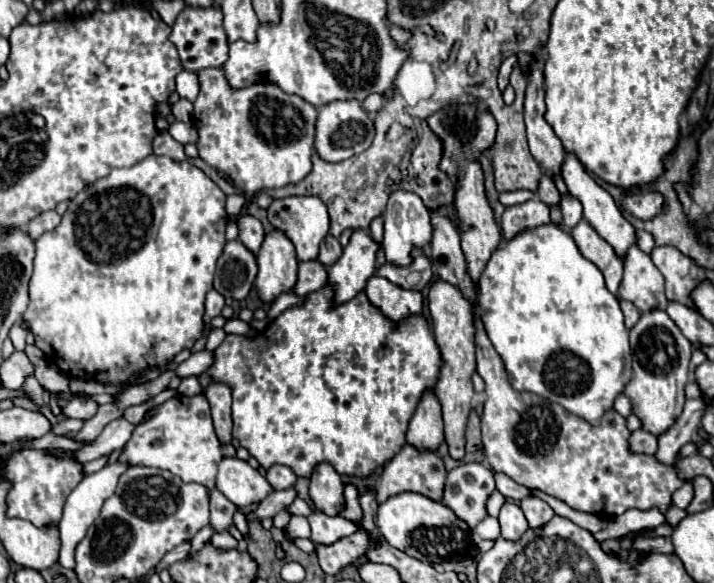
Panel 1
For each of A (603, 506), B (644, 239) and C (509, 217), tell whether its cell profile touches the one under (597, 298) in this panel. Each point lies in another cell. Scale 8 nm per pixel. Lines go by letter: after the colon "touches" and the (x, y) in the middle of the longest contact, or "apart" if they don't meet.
A: touches (534, 392)
B: apart
C: touches (528, 228)

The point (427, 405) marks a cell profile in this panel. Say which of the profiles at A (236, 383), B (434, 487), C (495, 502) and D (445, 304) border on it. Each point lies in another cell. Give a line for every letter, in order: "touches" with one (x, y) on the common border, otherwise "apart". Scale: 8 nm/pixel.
A: touches (414, 413)
B: touches (420, 450)
C: apart
D: touches (441, 412)

